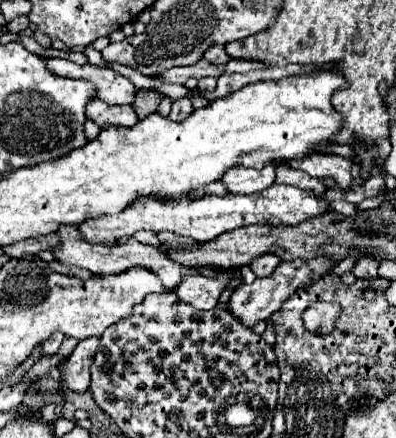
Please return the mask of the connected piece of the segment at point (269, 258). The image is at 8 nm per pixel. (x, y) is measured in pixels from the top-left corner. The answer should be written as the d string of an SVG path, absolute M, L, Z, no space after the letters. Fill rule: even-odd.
M258 255L258 259L254 259L254 263L250 263L250 267L256 273L256 277L268 277L278 263L280 263L280 259L276 255Z

